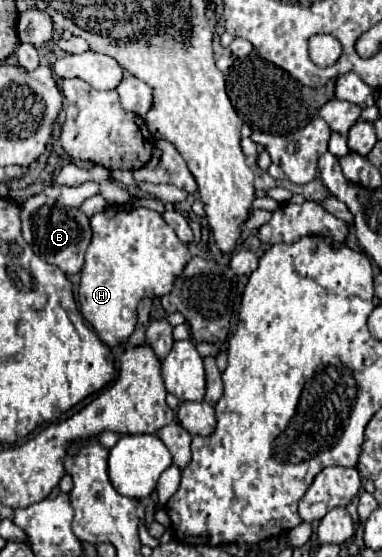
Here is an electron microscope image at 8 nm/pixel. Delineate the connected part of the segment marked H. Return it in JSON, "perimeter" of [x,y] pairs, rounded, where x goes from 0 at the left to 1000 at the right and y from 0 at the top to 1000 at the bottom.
{"perimeter":[[[288,370],[272,377],[272,384],[251,384],[236,391],[246,427],[241,438],[225,449],[225,467],[215,481],[215,499],[209,499],[209,521],[204,521],[204,539],[209,539],[209,557],[220,571],[236,578],[257,607],[283,621],[304,625],[319,621],[340,600],[356,589],[356,549],[366,535],[387,531],[429,531],[450,521],[471,485],[487,478],[497,452],[482,434],[461,424],[461,417],[419,391],[414,381],[382,377],[382,373],[314,373],[314,370]]]}

